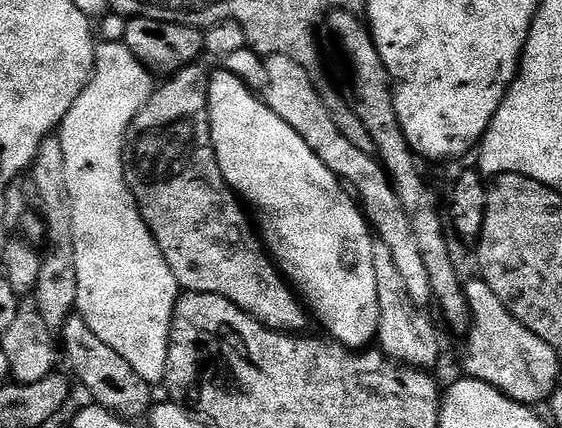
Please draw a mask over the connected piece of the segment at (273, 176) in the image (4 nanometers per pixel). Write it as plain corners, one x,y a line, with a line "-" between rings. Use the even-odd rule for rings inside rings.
217,70
209,75
208,117
218,166
233,192
254,213
258,235
284,279
299,293
315,323
317,320
331,339
345,348
367,349
371,345
368,343
377,339
380,307
378,281
374,278
374,233
359,203
346,198
339,185
340,177
334,175
316,157
314,150
310,150
310,146
306,146
306,142
302,142
302,138
234,74

